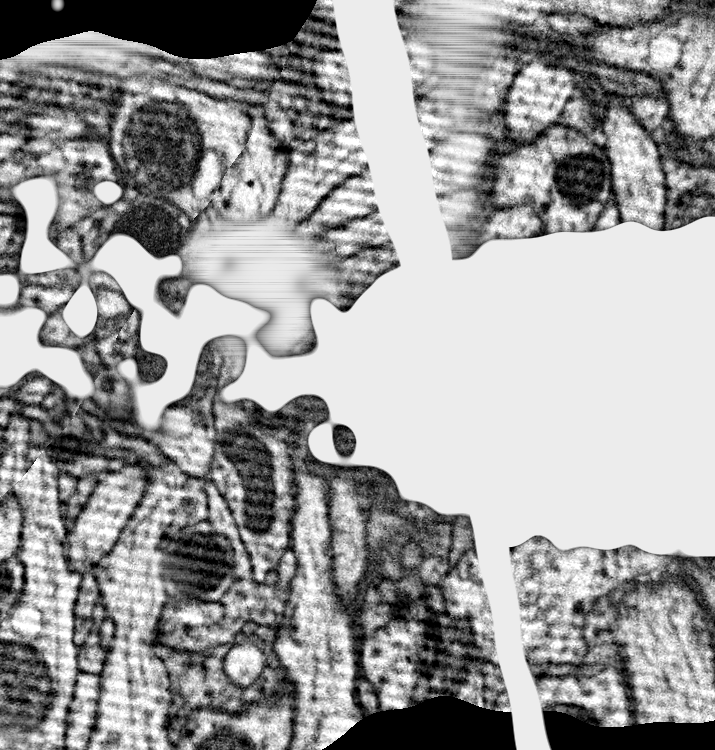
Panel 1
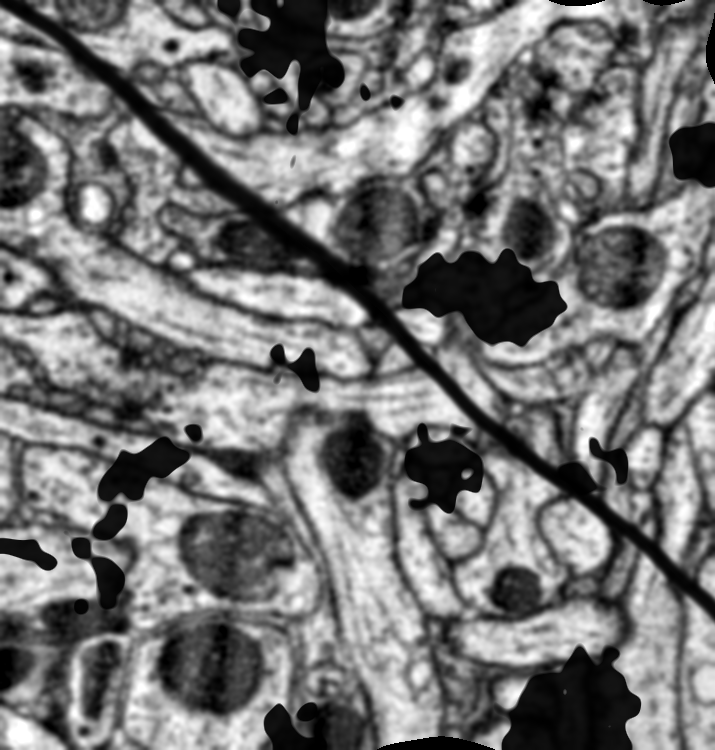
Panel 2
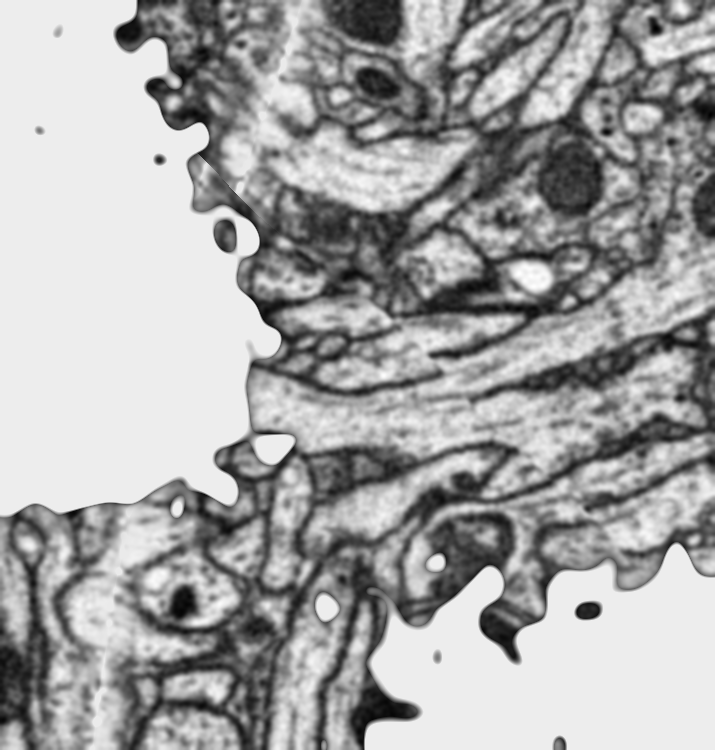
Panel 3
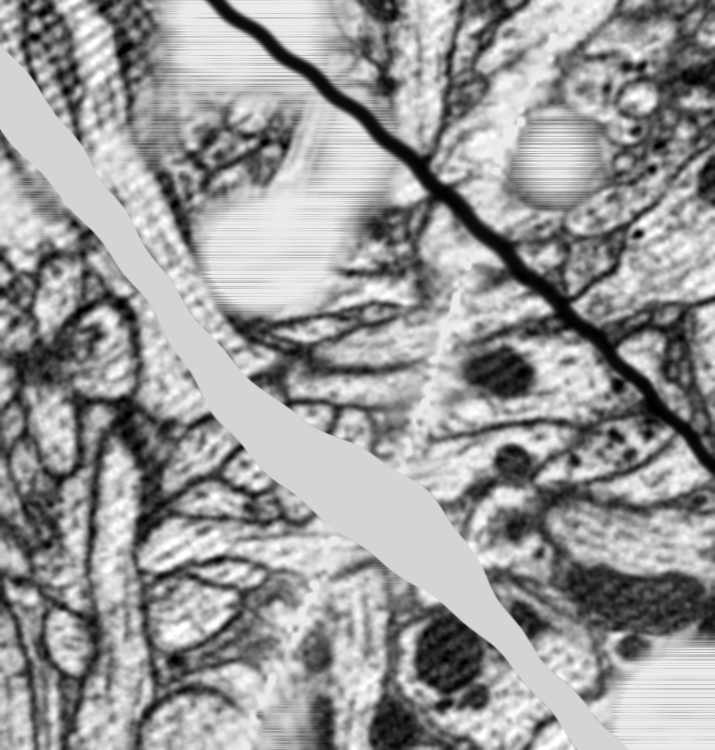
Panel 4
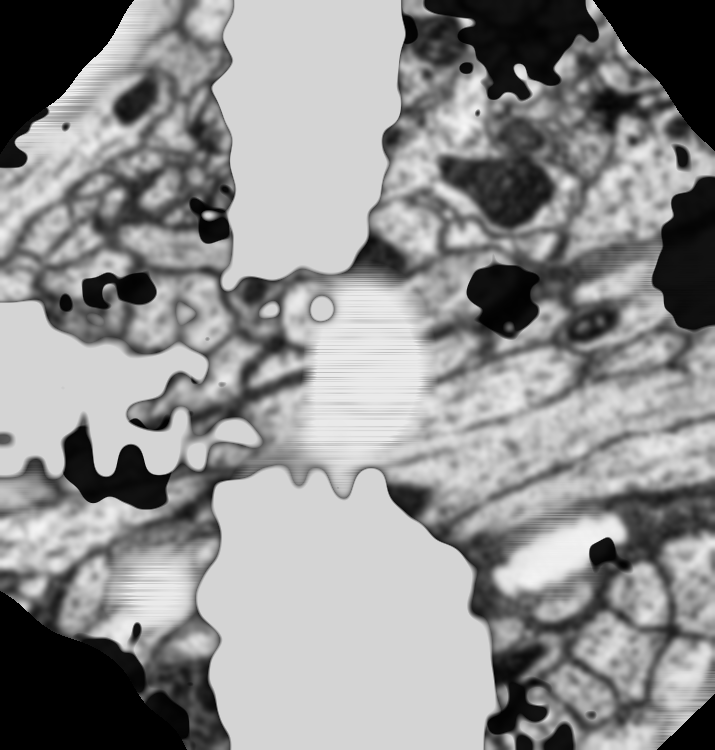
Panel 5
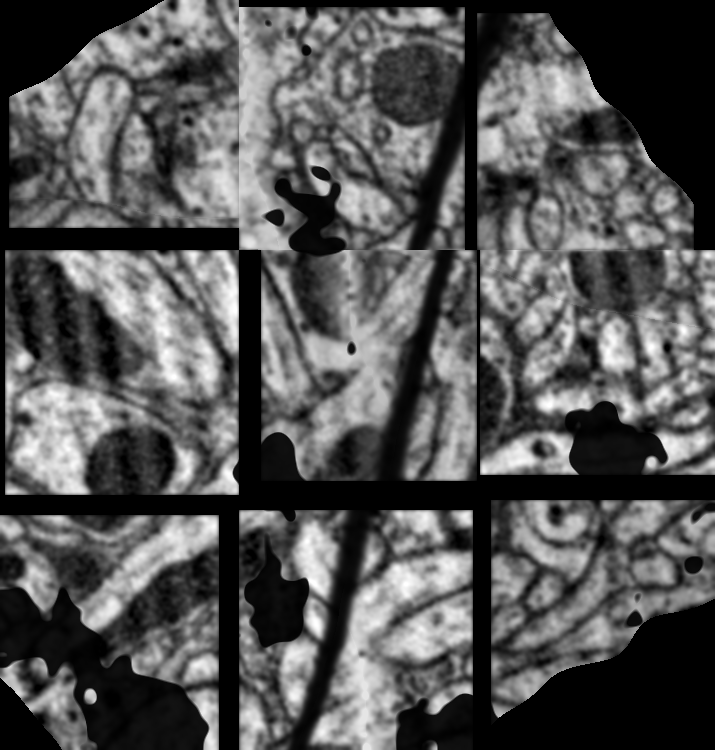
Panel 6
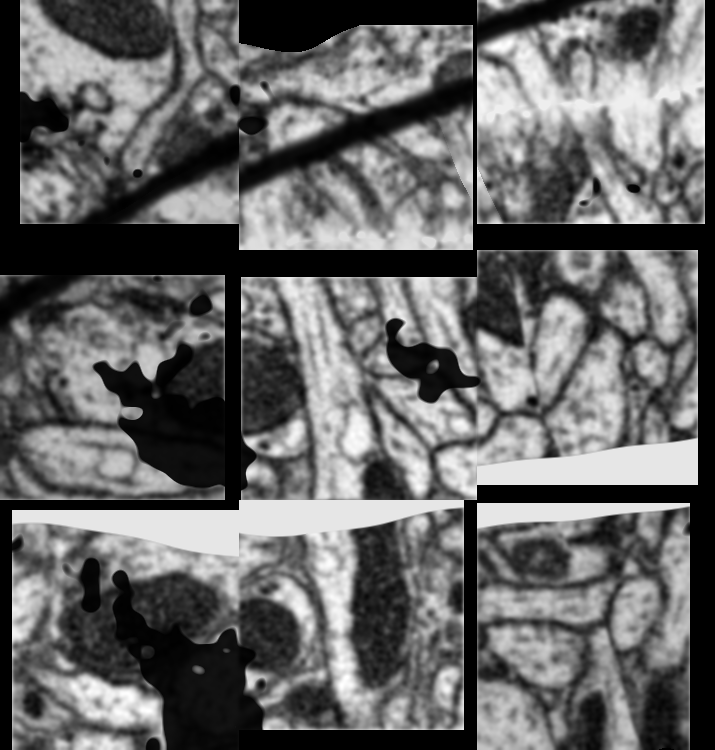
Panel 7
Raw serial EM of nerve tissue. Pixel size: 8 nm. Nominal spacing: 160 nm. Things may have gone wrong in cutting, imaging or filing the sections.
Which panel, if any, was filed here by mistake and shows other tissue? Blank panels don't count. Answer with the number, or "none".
5

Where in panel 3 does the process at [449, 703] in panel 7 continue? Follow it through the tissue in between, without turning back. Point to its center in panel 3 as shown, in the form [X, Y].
[211, 687]

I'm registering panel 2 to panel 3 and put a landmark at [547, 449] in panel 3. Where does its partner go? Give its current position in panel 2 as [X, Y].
[185, 417]

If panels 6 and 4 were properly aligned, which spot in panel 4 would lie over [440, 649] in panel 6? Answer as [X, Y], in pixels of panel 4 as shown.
[48, 490]

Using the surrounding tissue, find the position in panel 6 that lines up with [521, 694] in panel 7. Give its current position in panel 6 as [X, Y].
[277, 711]

